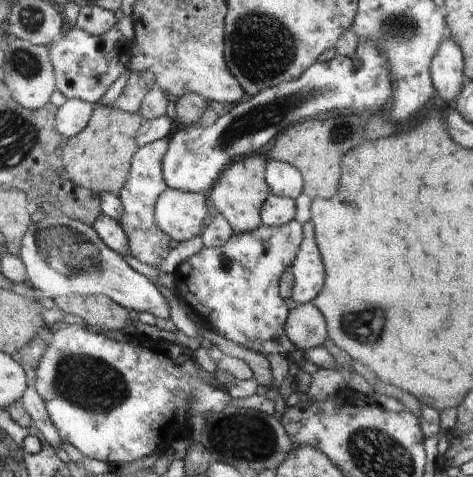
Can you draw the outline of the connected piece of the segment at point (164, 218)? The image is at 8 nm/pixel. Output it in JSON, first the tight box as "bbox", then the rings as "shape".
{"bbox":[156,187,206,244],"shape":[[[170,187],[160,196],[156,219],[175,244],[201,235],[200,223],[206,215],[204,196]]]}

